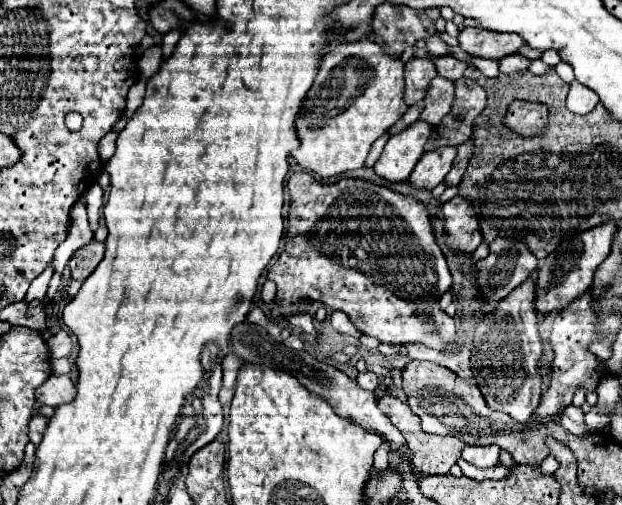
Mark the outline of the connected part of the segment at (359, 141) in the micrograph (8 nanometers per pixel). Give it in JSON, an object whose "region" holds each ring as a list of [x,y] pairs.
{"region":[[[368,36],[356,42],[336,42],[324,54],[314,86],[306,94],[304,108],[296,118],[302,144],[292,150],[292,158],[324,180],[362,168],[372,142],[406,110],[404,62],[400,58],[390,58]]]}

